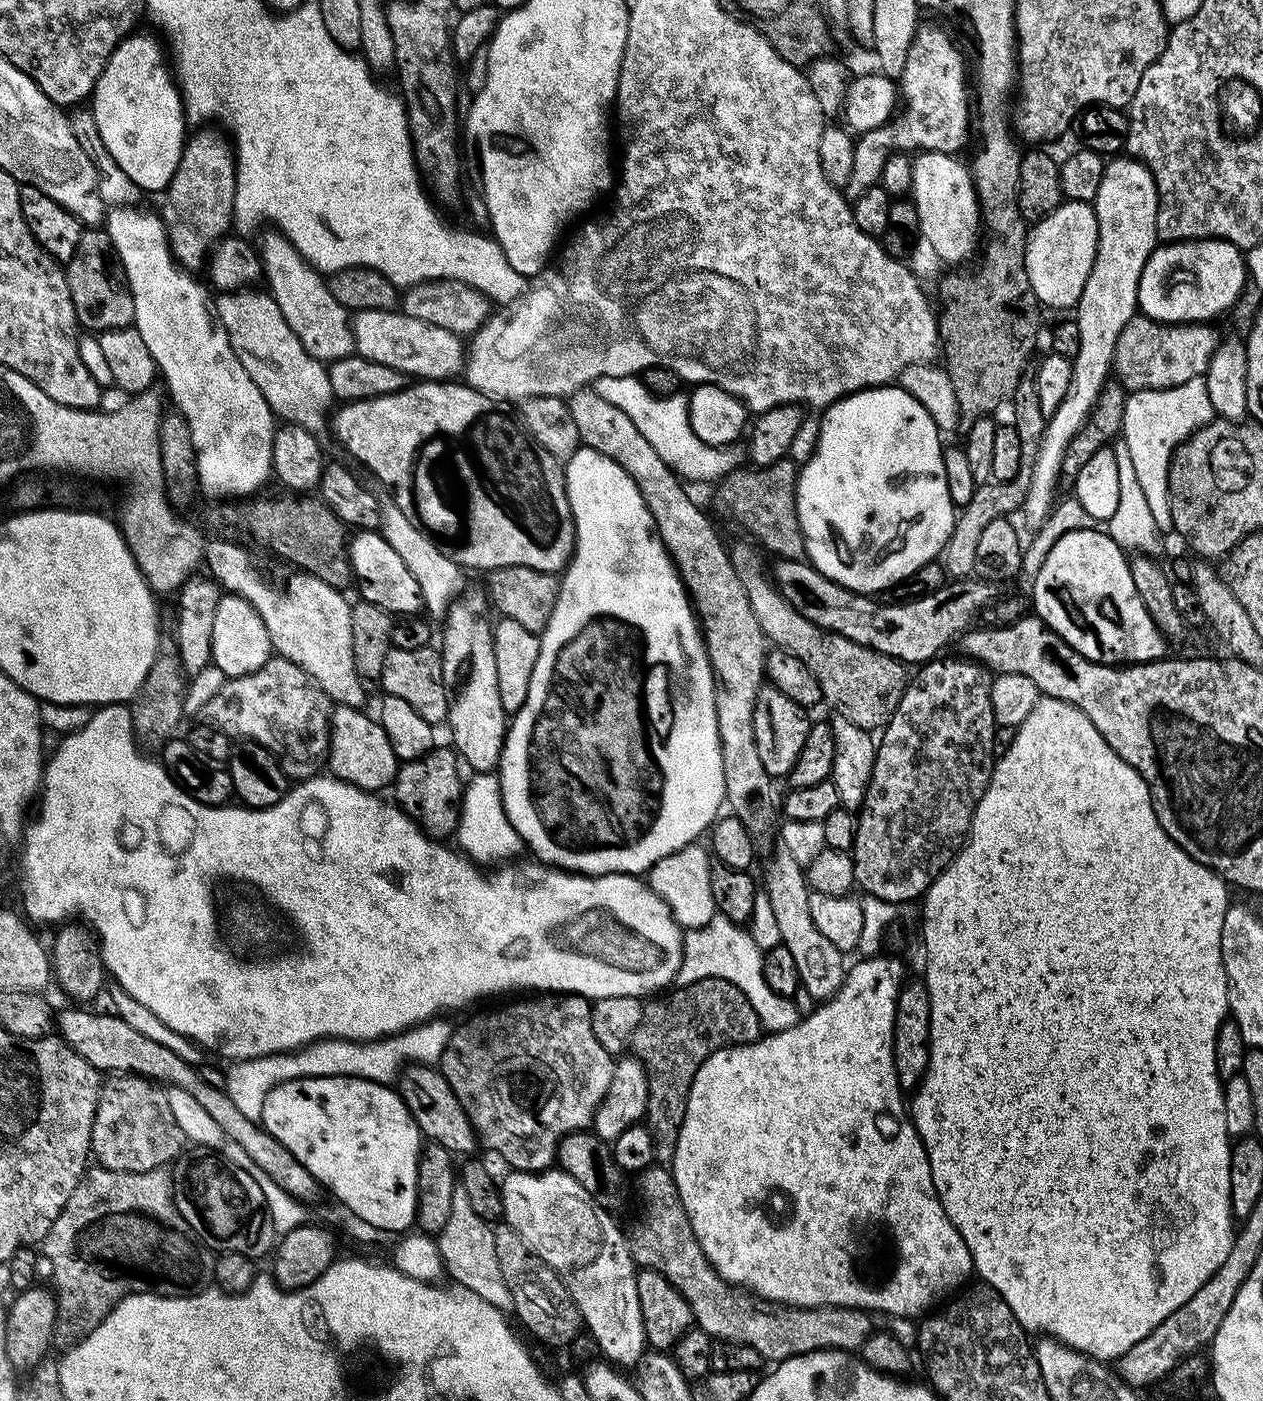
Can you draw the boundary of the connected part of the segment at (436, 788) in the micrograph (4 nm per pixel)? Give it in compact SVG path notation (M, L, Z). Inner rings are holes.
M433 746L422 758L401 763L396 772L394 800L400 811L405 812L427 836L443 841L445 838L455 837L466 780L464 776L460 777L462 764L457 753L451 747L440 747Z

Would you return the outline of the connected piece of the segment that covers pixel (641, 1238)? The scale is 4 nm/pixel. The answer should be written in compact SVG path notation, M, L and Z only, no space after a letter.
M653 1166L645 1168L643 1172L639 1173L636 1188L640 1191L640 1204L644 1209L640 1212L640 1221L633 1226L632 1232L630 1231L630 1247L632 1249L632 1258L636 1261L640 1268L649 1268L658 1274L662 1274L662 1278L666 1278L666 1282L670 1282L670 1286L674 1286L674 1290L678 1290L678 1294L682 1294L682 1298L686 1298L686 1302L692 1311L692 1319L695 1327L702 1329L707 1336L711 1336L713 1341L729 1340L730 1342L742 1342L746 1346L754 1346L754 1350L758 1350L758 1354L762 1354L765 1362L779 1362L782 1360L789 1360L795 1356L802 1354L810 1354L811 1352L846 1352L849 1354L855 1353L864 1343L866 1338L872 1335L874 1325L872 1325L873 1317L869 1315L865 1309L862 1308L835 1308L834 1306L826 1306L825 1308L789 1308L787 1304L775 1304L773 1300L764 1300L758 1295L753 1295L746 1288L737 1288L734 1284L728 1284L716 1272L716 1267L711 1264L706 1258L706 1254L702 1250L702 1246L698 1242L698 1238L694 1234L694 1230L690 1226L690 1218L686 1214L686 1210L682 1206L682 1198L678 1194L678 1186L674 1182L671 1171L664 1166Z

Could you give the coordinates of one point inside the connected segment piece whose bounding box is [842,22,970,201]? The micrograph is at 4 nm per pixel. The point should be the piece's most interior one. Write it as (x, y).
(935, 94)

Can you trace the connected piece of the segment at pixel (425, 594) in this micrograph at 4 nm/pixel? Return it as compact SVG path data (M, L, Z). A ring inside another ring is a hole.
M391 502L383 505L384 513L380 528L386 542L390 542L390 547L402 558L403 564L409 568L410 574L414 574L414 582L418 582L418 590L424 599L423 611L429 617L437 616L443 618L448 615L448 607L452 605L453 600L465 591L464 578L465 571L460 565L455 564L442 550L428 537L428 533L423 528L416 528L402 510Z

